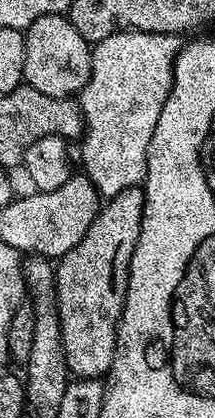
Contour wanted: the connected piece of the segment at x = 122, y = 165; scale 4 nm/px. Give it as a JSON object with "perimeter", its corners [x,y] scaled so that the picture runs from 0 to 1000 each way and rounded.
{"perimeter":[[[572,72],[428,110],[419,191],[363,227],[391,275],[363,388],[391,395],[381,414],[437,440],[470,476],[526,474],[549,459],[665,438],[698,325],[735,306],[753,249],[781,237],[800,165],[842,108],[842,93],[809,81]]]}

